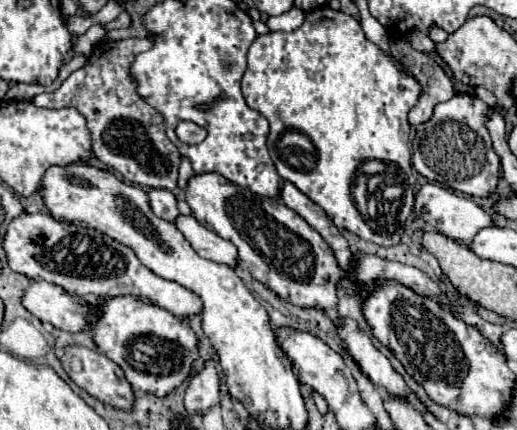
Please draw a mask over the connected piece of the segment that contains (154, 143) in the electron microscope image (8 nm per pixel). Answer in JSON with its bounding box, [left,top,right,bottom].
[33,38,179,190]

